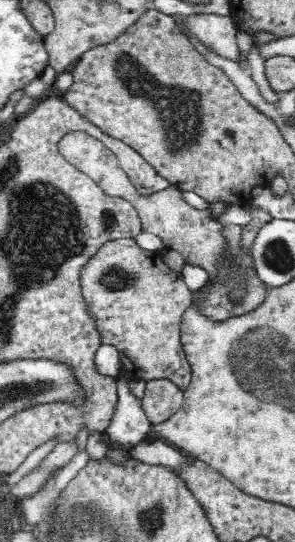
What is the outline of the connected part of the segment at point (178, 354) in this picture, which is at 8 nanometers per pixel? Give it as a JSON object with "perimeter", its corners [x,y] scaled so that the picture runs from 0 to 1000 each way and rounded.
{"perimeter":[[[410,441],[386,443],[349,454],[349,461],[298,485],[298,493],[285,498],[281,506],[281,530],[285,544],[308,554],[308,565],[322,572],[322,579],[336,585],[336,607],[346,614],[346,633],[380,635],[393,638],[400,648],[407,648],[407,661],[414,661],[414,686],[403,688],[397,701],[403,705],[471,703],[488,701],[495,705],[539,699],[573,699],[583,701],[607,716],[620,720],[637,716],[647,708],[647,699],[654,697],[651,673],[631,657],[631,648],[624,646],[617,635],[617,592],[631,572],[644,566],[654,552],[654,537],[631,530],[614,509],[597,502],[597,498],[580,496],[566,483],[556,480],[556,469],[549,465],[519,465],[485,461],[475,450],[454,441]]]}

